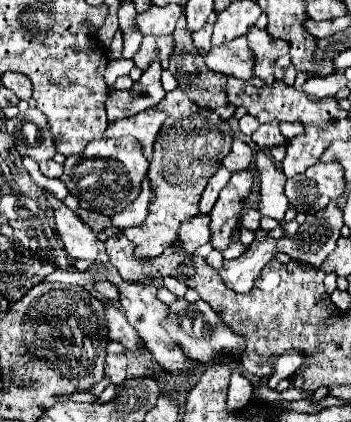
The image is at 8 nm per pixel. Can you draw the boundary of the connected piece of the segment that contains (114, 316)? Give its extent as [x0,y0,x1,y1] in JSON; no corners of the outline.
[106,304,142,352]

